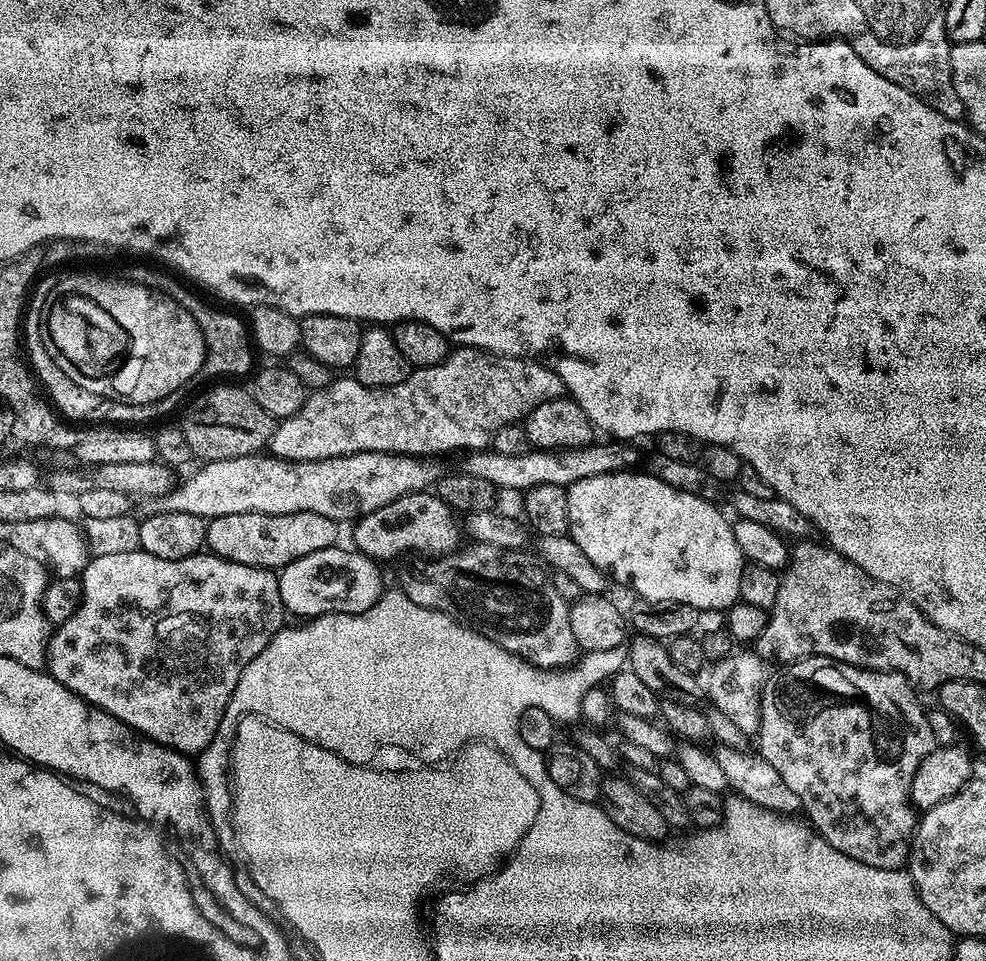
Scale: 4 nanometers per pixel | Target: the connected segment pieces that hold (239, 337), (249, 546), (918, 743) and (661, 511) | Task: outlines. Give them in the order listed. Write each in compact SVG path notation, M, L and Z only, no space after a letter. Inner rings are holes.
M156 276L150 281L151 287L155 291L172 297L186 309L194 318L194 322L198 322L198 326L204 335L204 367L203 375L208 376L224 376L220 378L232 378L228 376L244 376L247 377L253 371L252 368L252 352L254 353L254 341L250 335L250 328L247 323L244 324L232 312L219 312L216 308L211 308L204 300L199 300L191 287L183 288L179 284L179 279L171 280L168 276Z
M222 514L222 518L207 521L204 539L207 551L230 562L242 562L242 566L258 566L279 570L314 550L337 547L341 525L326 518L326 514Z
M808 656L804 660L795 660L793 664L783 665L779 670L767 677L761 698L761 724L758 733L760 740L759 755L764 757L778 774L782 774L782 782L798 794L803 815L808 815L811 827L824 837L834 850L842 850L850 858L858 862L866 862L866 866L878 866L882 870L903 869L908 862L908 853L912 850L912 836L918 823L917 809L909 800L910 786L922 758L937 747L934 734L930 730L928 712L920 705L917 689L900 672L877 672L871 668L855 668L852 664L842 664L825 656Z
M629 470L626 472L615 472L614 474L598 474L598 478L582 478L582 482L574 482L568 485L568 501L570 502L570 518L568 519L568 536L582 548L582 553L586 554L595 566L606 572L613 581L620 584L632 584L636 591L635 595L642 600L649 600L655 604L685 604L694 606L704 611L714 611L719 613L727 610L740 600L740 583L742 574L746 567L746 561L742 550L738 550L738 542L734 542L734 530L729 517L724 517L716 509L717 505L711 500L703 500L694 494L686 494L666 482L662 482L655 474L647 471Z

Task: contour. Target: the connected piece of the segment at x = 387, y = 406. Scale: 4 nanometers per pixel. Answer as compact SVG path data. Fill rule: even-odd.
M456 346L445 360L429 368L412 368L396 388L368 388L355 378L333 379L324 388L317 388L305 399L302 410L287 416L273 427L267 451L279 460L314 462L324 458L338 458L359 452L389 452L392 456L436 458L447 452L471 454L487 449L492 435L504 426L520 424L542 402L559 400L566 389L562 378L534 360L522 356L499 356L482 348Z

